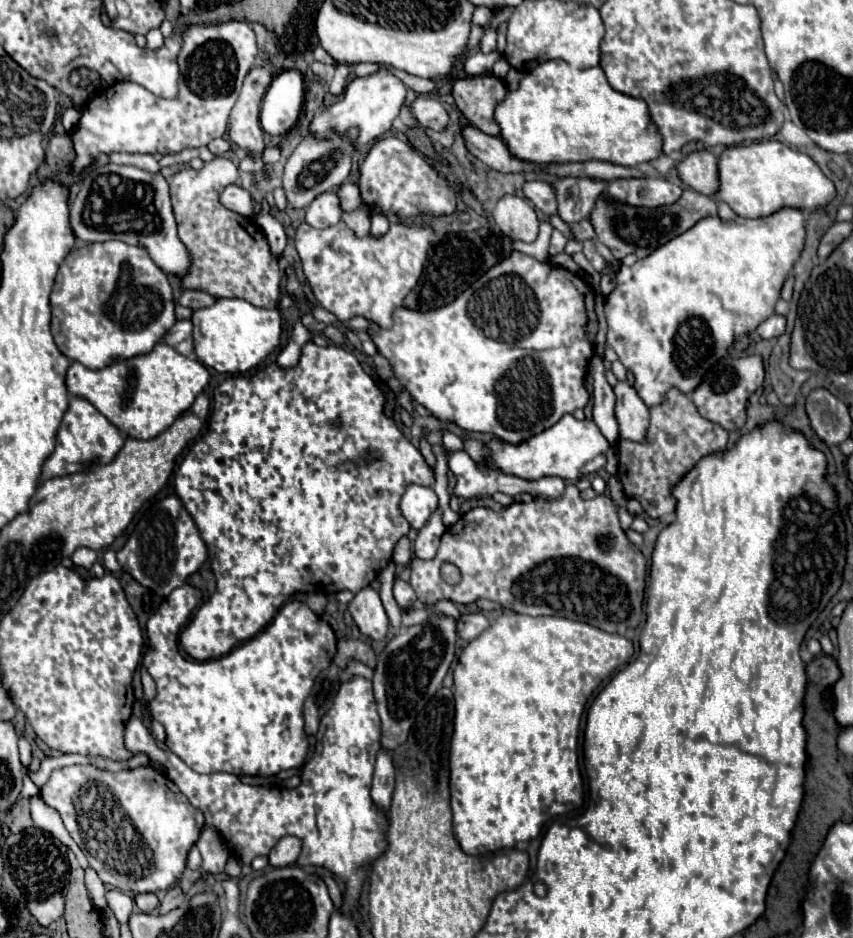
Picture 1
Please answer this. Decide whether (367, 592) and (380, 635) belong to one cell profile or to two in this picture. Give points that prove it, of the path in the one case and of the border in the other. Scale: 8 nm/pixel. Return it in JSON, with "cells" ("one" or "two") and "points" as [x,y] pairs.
{"cells":"one","points":[[382,631]]}

